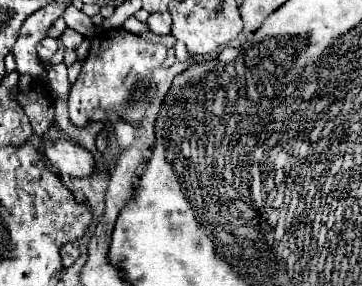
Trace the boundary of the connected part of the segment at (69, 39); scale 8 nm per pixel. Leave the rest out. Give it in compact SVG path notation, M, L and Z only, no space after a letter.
M65 29L65 33L61 35L61 43L65 49L77 49L83 43L83 35L73 29Z

